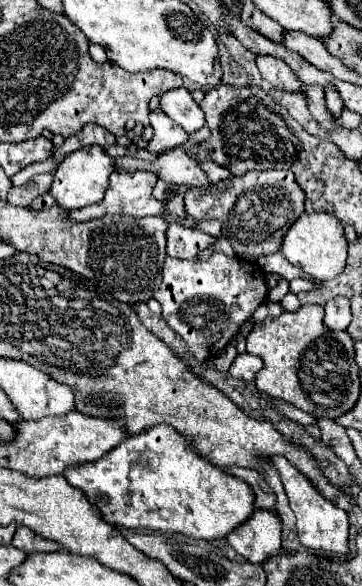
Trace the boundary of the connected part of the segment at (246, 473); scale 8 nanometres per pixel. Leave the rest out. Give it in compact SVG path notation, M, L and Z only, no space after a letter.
M226 468L226 472L230 472L232 476L238 476L242 480L246 480L256 496L256 502L254 502L254 508L260 508L260 510L272 510L276 512L276 494L274 490L268 486L268 482L264 480L264 476L252 468Z

